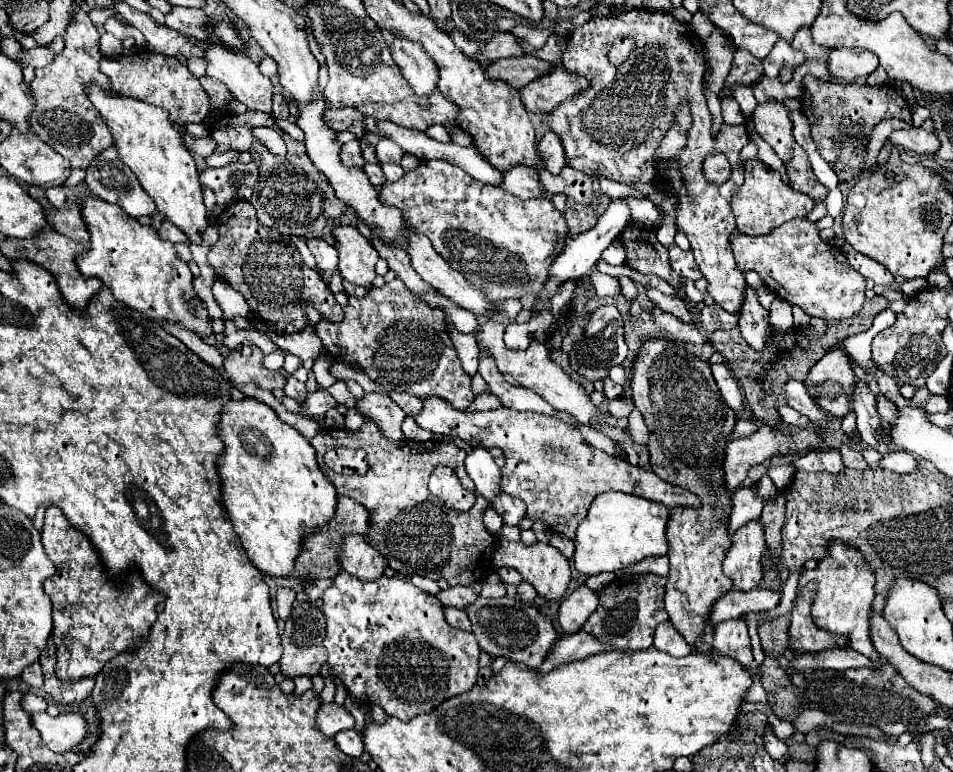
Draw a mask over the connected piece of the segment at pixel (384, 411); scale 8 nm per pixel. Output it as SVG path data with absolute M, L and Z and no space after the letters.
M365 393L361 399L357 399L357 409L377 425L377 429L383 433L385 439L389 441L403 441L403 431L401 423L405 419L403 409L389 399L387 395L379 393Z

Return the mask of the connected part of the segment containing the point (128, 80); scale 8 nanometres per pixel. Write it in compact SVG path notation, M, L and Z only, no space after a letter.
M135 51L131 55L123 55L119 59L101 59L101 71L109 77L113 89L121 95L135 97L139 101L163 107L169 111L171 123L187 125L187 123L203 123L207 113L211 111L209 97L201 87L199 79L195 79L185 65L181 65L175 57L165 57L151 51Z

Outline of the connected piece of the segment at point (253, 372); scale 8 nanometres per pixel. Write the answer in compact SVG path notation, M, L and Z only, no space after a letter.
M251 347L251 357L243 357L237 349L229 351L229 353L223 353L225 361L223 361L223 367L225 367L225 373L229 379L235 381L235 385L247 385L247 383L255 383L259 385L261 389L269 389L273 391L275 387L283 389L285 387L285 377L277 371L269 371L261 365L261 359L263 359L263 353L259 351L259 347Z

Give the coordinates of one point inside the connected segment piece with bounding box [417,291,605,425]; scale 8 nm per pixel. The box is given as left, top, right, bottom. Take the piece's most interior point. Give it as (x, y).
(533, 369)

